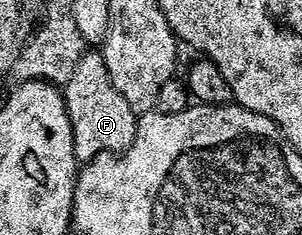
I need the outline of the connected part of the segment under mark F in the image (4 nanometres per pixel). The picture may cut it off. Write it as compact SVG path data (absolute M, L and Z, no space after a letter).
M85 50L70 81L62 85L64 108L70 117L70 129L77 160L87 161L107 151L119 153L129 147L136 136L138 112L130 109L126 97L114 89L106 61L99 50Z

